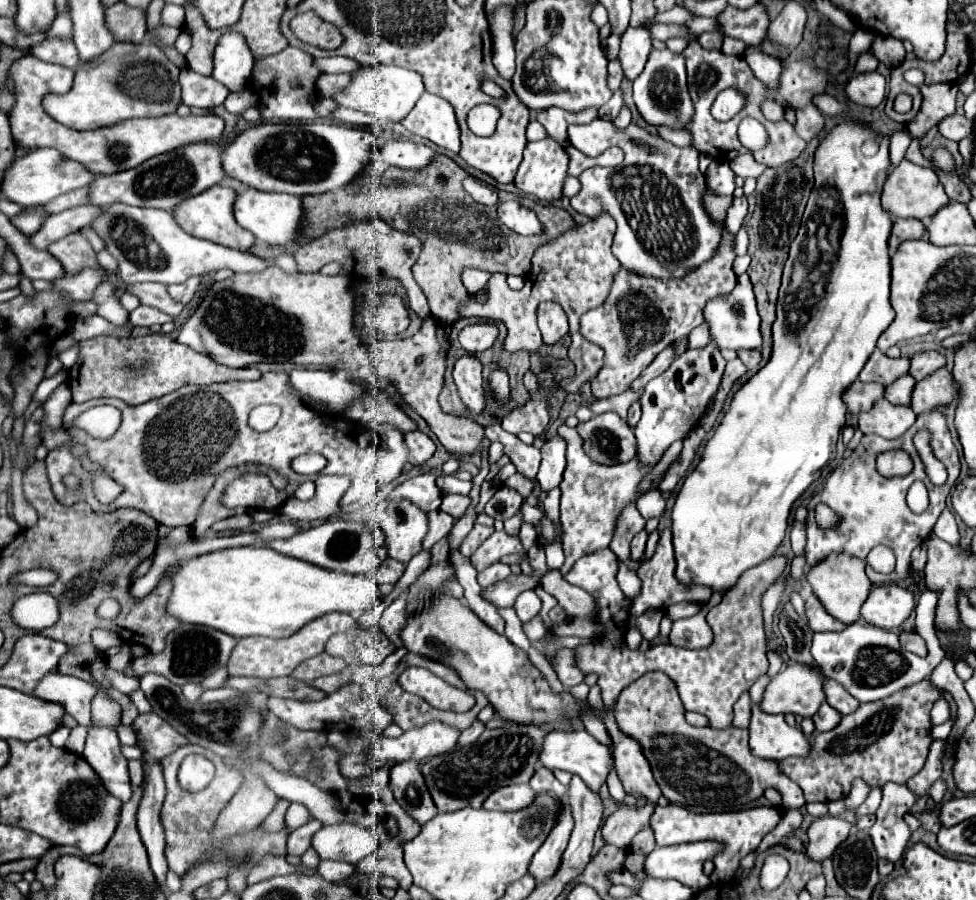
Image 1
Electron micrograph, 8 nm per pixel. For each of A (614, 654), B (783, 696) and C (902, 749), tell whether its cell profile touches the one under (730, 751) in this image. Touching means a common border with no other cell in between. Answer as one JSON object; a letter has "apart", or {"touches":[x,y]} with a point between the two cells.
{"A":{"touches":[639,739]},"B":"apart","C":{"touches":[792,781]}}

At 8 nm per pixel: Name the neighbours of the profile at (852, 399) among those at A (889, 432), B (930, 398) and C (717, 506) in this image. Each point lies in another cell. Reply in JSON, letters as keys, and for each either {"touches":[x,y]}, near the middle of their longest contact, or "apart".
{"A":{"touches":[871,407]},"B":"apart","C":{"touches":[842,394]}}

